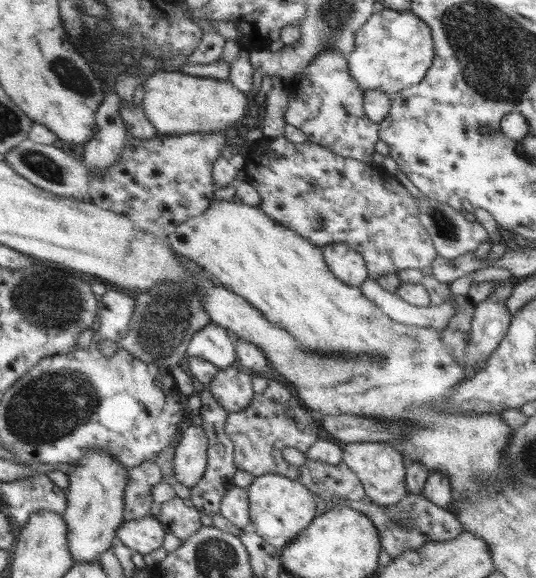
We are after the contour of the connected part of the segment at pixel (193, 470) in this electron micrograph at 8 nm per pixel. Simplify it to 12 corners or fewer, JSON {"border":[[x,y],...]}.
{"border":[[186,426],[174,450],[175,478],[188,489],[204,476],[208,436]]}

